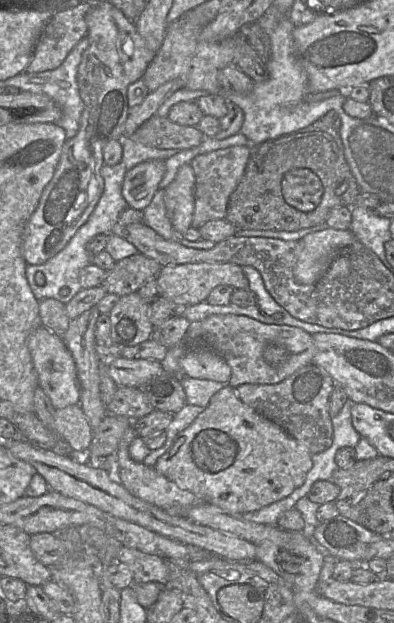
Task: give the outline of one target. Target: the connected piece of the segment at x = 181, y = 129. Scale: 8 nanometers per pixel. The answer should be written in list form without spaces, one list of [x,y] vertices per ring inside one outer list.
[[[152,116],[131,137],[150,147],[179,150],[197,147],[205,139],[196,126],[179,125],[167,116]]]

